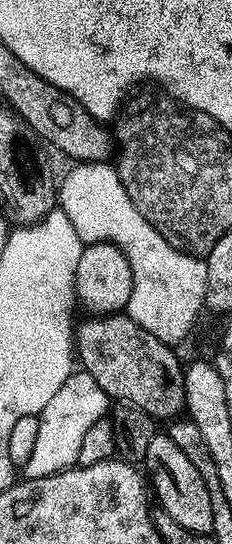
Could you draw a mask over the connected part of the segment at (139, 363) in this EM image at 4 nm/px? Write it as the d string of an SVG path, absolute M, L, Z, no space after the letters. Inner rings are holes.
M111 313L109 315L90 315L87 321L80 320L73 330L74 348L77 360L82 360L81 368L111 399L118 403L140 407L155 419L172 419L183 412L185 401L185 377L183 362L178 362L175 350L165 345L156 335L144 331L129 315Z

